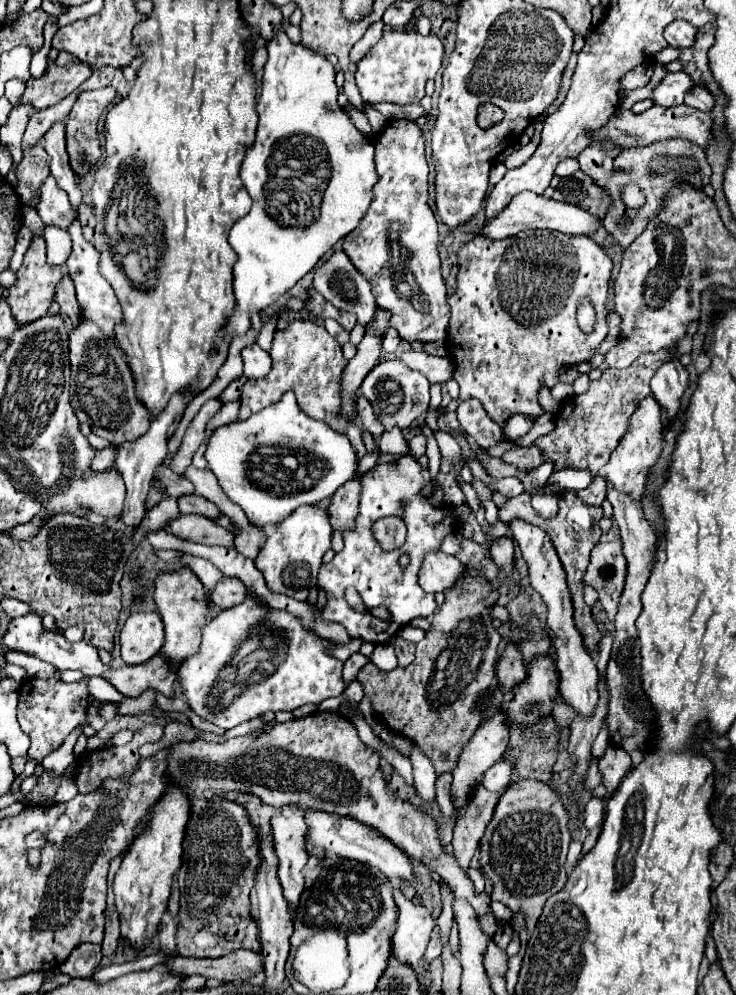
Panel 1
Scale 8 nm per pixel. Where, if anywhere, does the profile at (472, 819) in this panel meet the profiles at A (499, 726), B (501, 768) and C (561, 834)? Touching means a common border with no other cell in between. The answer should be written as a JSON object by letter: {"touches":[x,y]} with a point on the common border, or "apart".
{"A":{"touches":[470,799]},"B":{"touches":[489,790]},"C":{"touches":[489,820]}}

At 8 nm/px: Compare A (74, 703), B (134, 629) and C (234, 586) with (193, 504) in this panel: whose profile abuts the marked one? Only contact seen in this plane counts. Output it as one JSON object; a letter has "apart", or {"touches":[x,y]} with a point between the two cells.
{"A":"apart","B":"apart","C":"apart"}

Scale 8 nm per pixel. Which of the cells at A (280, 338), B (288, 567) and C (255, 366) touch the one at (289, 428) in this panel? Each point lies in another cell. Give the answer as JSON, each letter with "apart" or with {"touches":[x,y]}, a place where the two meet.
{"A":{"touches":[300,408]},"B":{"touches":[296,509]},"C":"apart"}

